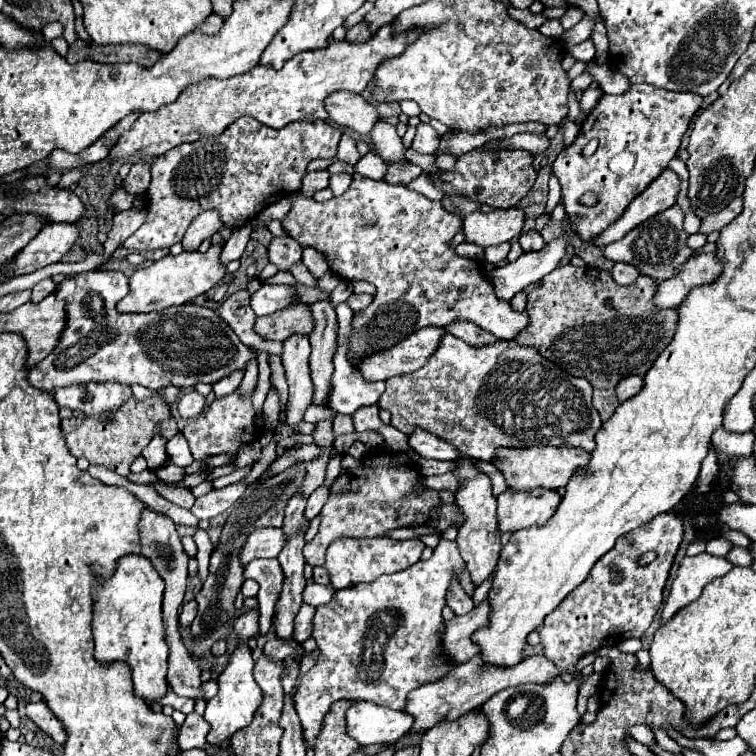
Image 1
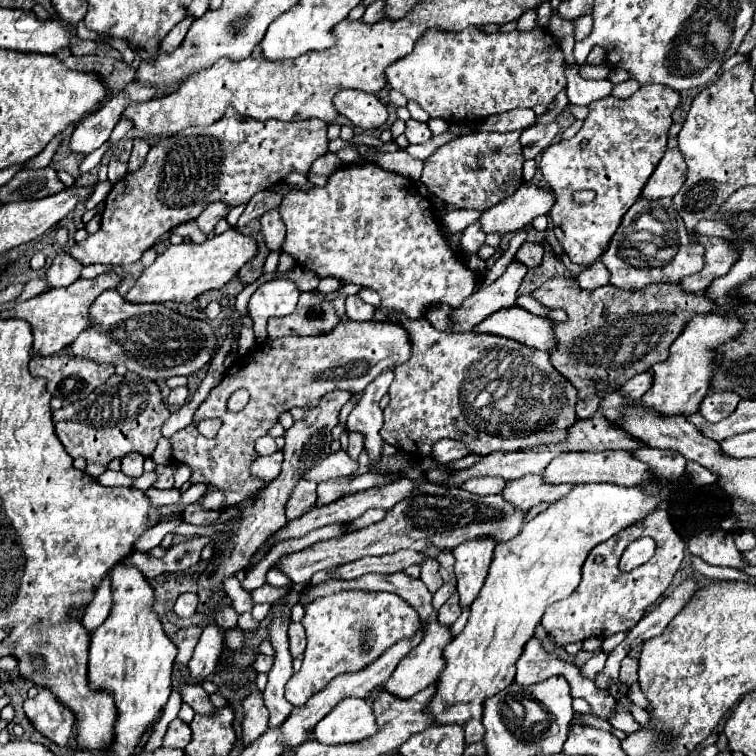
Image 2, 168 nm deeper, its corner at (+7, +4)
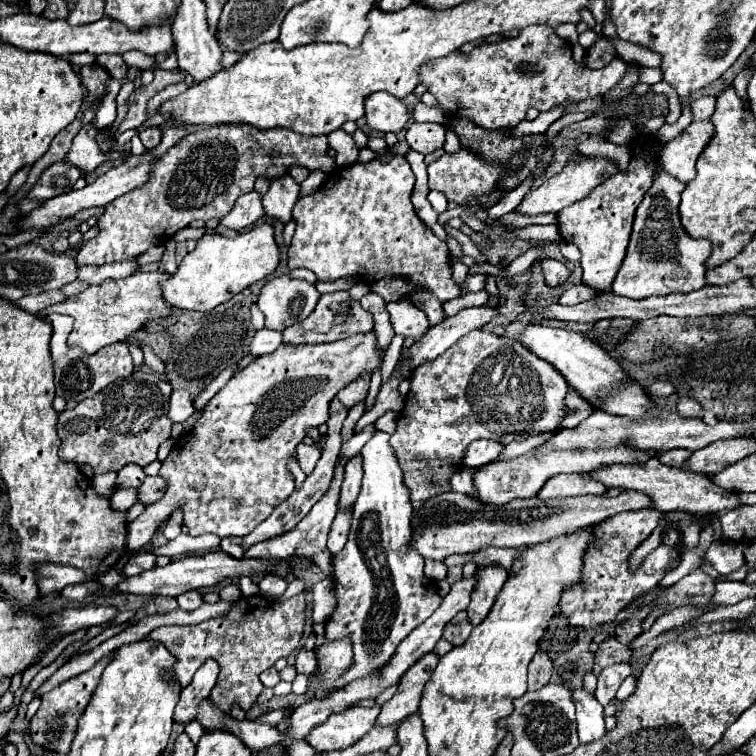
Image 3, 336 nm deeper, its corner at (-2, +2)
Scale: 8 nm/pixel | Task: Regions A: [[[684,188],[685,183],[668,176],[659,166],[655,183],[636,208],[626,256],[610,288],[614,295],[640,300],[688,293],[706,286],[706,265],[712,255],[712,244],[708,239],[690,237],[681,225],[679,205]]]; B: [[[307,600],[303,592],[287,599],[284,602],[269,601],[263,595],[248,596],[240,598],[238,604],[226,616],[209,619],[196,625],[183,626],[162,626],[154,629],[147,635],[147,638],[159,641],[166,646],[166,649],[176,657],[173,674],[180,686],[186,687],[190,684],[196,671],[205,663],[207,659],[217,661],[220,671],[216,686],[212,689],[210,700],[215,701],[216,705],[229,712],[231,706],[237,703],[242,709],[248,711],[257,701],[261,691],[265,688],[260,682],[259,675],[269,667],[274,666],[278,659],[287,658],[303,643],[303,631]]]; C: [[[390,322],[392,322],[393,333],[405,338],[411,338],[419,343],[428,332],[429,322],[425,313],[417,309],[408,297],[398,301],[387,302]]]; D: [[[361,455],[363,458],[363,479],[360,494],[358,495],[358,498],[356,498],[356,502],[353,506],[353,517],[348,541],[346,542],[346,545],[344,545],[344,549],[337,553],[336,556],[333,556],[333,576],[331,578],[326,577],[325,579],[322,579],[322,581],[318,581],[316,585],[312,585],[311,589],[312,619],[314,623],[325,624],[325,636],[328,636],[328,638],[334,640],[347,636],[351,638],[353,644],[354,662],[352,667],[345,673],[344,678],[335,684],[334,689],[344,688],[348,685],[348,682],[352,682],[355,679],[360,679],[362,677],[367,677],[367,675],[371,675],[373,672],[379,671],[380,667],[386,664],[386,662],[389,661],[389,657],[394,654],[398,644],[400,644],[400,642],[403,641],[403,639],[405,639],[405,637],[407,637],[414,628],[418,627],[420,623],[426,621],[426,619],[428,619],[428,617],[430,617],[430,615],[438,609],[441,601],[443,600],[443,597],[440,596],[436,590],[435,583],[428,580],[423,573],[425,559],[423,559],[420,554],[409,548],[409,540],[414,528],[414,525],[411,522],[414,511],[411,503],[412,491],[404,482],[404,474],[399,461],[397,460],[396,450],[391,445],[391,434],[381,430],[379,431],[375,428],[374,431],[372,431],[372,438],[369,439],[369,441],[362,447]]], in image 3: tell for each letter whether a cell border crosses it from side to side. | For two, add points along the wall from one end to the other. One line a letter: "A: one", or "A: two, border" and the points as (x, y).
A: one
B: one
C: one
D: two, border (331, 578), (337, 602), (325, 624)

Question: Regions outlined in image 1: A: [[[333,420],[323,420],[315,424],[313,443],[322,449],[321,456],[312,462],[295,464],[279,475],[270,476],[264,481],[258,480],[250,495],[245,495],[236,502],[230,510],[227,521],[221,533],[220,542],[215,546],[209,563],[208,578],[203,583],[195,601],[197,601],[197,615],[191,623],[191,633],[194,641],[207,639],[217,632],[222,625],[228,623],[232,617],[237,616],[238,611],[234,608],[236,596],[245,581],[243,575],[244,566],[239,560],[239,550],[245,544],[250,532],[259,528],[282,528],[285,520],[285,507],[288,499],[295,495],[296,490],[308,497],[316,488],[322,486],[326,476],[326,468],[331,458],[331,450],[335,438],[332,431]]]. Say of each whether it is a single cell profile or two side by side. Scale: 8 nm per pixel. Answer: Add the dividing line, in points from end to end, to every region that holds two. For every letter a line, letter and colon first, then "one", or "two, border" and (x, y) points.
A: one

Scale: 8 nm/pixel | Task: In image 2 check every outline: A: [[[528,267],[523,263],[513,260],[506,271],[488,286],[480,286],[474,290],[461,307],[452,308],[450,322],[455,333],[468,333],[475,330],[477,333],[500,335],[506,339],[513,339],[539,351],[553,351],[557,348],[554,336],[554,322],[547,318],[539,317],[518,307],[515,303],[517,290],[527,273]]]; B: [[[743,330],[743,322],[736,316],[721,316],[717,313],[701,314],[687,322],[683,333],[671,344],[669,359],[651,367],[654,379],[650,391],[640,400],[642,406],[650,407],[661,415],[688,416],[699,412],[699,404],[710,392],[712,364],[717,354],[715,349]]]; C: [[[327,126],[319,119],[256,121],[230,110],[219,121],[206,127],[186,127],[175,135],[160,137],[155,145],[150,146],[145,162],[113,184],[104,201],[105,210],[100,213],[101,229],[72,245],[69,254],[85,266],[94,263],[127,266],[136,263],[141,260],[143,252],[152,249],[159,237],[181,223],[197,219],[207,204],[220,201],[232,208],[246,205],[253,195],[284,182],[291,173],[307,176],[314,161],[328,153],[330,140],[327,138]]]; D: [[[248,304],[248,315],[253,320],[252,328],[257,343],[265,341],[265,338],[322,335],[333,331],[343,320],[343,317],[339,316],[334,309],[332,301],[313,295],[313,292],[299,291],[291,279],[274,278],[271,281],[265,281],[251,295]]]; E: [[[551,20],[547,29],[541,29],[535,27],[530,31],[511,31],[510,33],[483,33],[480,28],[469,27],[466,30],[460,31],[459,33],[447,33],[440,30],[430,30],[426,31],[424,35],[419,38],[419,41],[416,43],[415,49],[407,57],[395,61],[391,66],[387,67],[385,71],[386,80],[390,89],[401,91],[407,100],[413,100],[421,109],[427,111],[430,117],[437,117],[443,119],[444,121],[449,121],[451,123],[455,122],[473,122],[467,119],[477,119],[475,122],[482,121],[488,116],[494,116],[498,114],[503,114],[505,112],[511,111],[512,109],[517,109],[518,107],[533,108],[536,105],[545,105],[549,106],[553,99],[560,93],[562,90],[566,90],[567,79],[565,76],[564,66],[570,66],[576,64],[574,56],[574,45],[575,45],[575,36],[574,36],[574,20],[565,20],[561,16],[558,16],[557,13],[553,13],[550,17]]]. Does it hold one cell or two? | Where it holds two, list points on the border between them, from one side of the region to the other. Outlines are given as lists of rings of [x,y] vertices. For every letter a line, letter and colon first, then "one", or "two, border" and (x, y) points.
A: two, border (516, 306), (513, 305), (492, 312), (474, 329)
B: one
C: one
D: two, border (302, 292), (291, 312), (285, 316), (272, 317), (266, 323), (265, 333), (268, 337)
E: two, border (545, 29), (557, 39), (565, 64)

